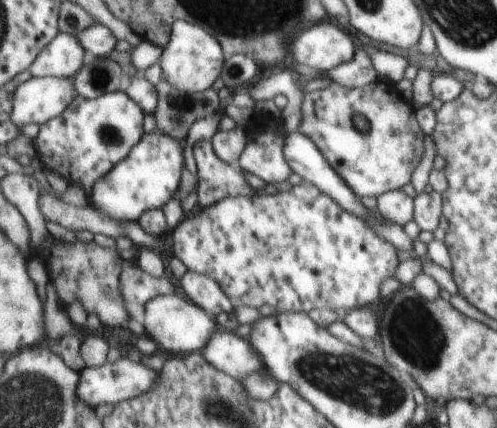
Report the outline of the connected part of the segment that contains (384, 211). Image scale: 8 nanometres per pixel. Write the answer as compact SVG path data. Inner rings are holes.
M401 189L382 193L376 197L375 211L388 218L390 222L403 226L412 219L414 197L404 196Z

